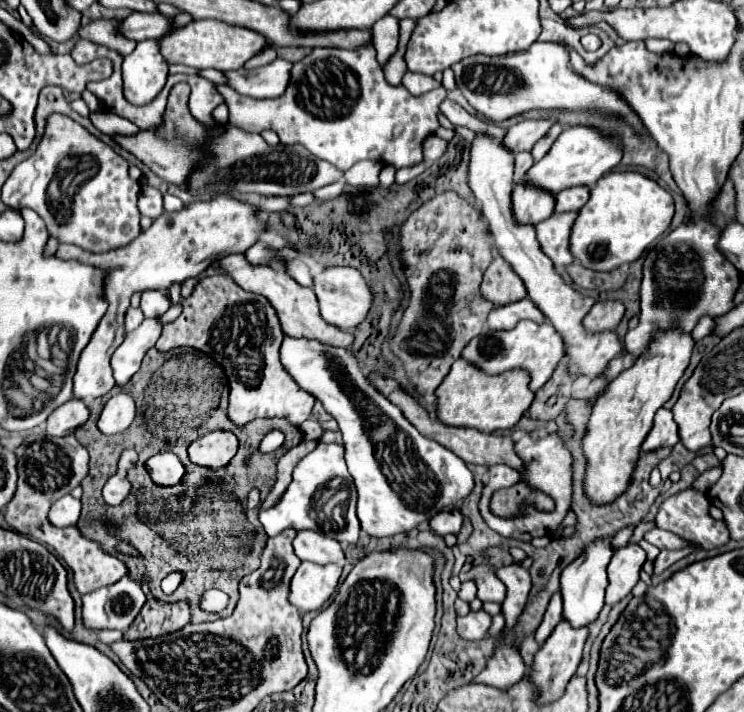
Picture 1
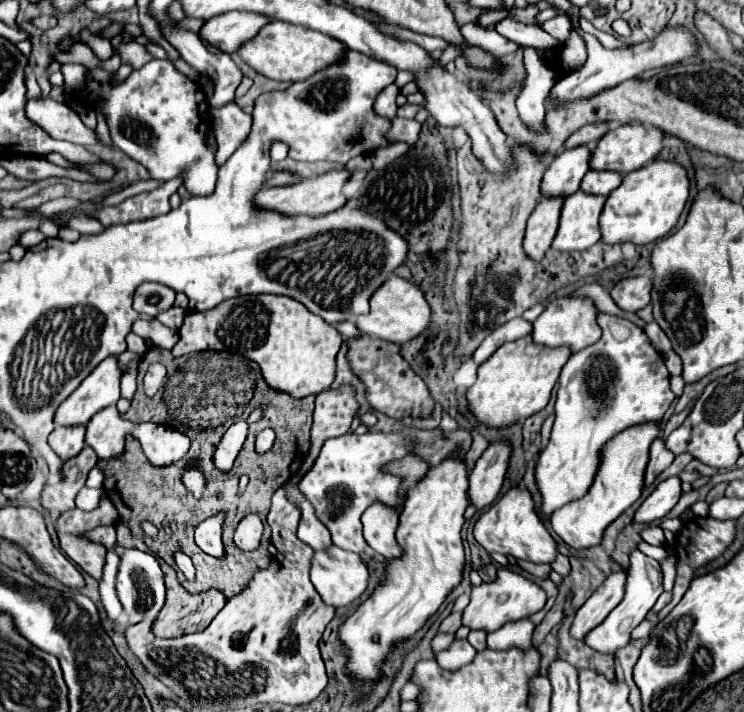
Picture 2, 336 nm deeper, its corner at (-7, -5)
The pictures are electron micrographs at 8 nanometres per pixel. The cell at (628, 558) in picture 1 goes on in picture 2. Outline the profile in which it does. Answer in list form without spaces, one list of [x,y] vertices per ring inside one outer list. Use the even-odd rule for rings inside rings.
[[[632,551],[630,553],[630,567],[626,571],[626,595],[624,595],[622,603],[618,603],[618,607],[614,607],[614,611],[598,627],[594,627],[586,635],[586,639],[584,639],[586,645],[590,645],[592,649],[596,649],[600,653],[616,653],[616,649],[624,647],[630,641],[630,633],[646,617],[646,613],[654,607],[654,603],[662,591],[664,589],[662,589],[660,563],[646,557],[640,551]]]

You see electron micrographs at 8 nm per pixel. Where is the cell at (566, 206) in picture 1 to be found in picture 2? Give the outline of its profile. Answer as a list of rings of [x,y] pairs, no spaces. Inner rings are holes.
[[[588,171],[580,189],[588,195],[610,195],[622,183],[622,175],[614,171]]]

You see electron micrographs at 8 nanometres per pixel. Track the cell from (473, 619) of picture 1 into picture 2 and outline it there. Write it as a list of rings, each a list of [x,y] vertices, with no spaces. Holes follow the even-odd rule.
[[[456,639],[446,651],[440,651],[436,655],[436,661],[446,671],[456,671],[464,665],[468,665],[476,657],[476,649],[468,643],[468,639]]]

